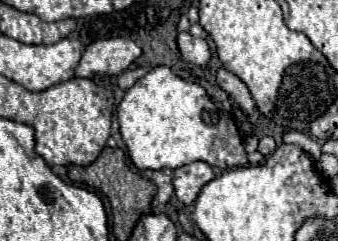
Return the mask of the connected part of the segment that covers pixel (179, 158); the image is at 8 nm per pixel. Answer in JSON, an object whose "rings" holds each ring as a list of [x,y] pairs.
{"rings":[[[154,67],[130,87],[118,105],[118,123],[128,155],[138,169],[178,169],[194,161],[206,161],[218,169],[248,165],[242,137],[230,113],[190,81],[180,79],[170,67]]]}

